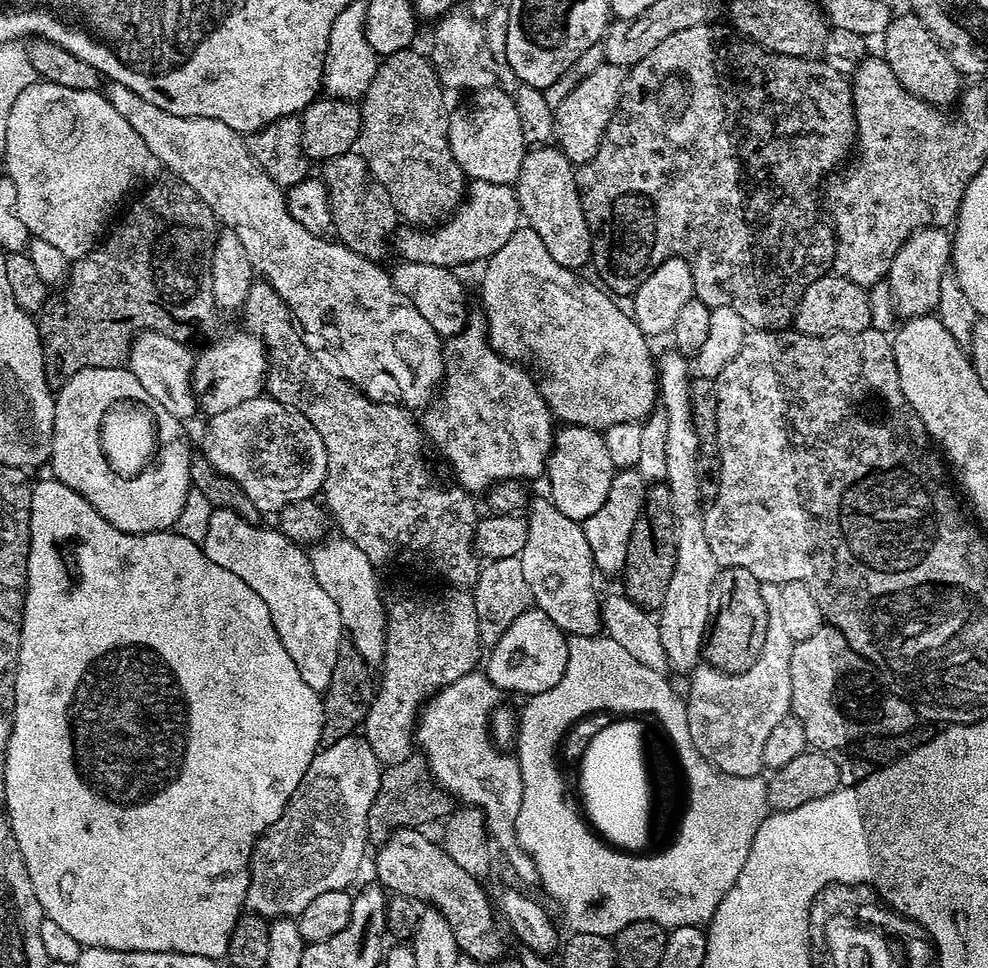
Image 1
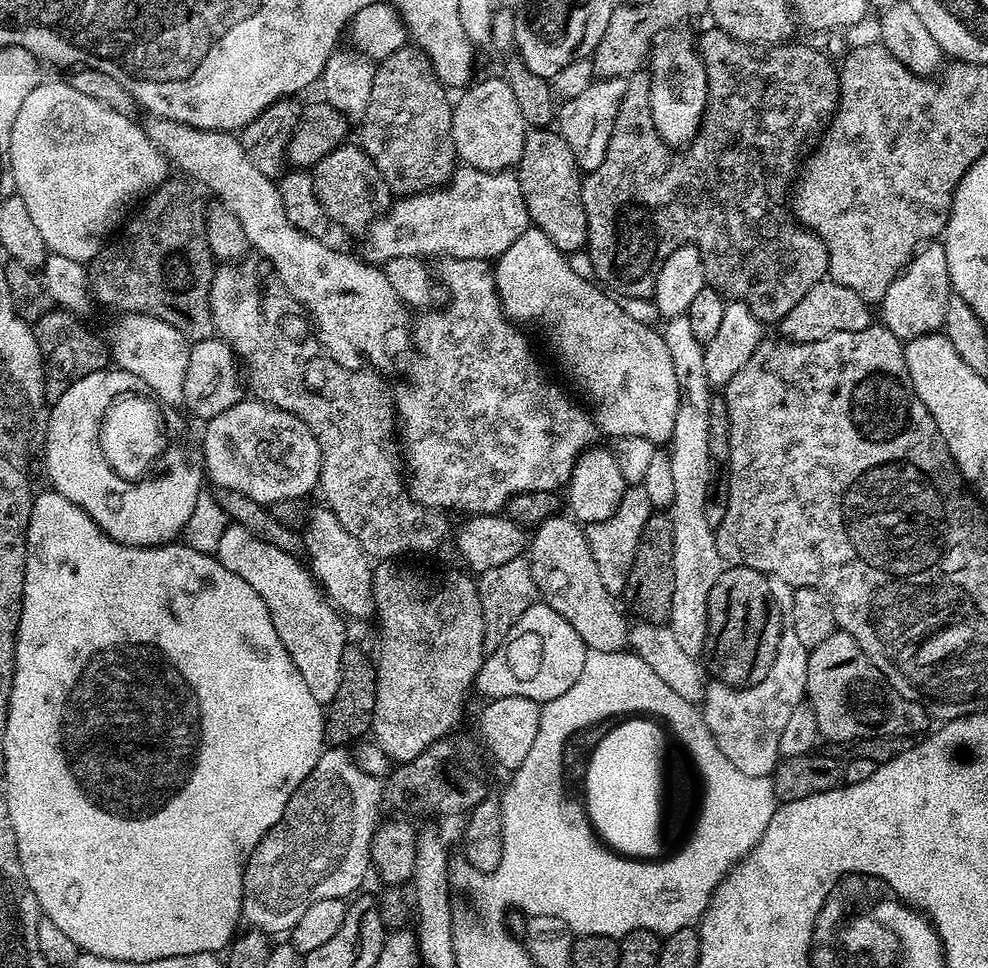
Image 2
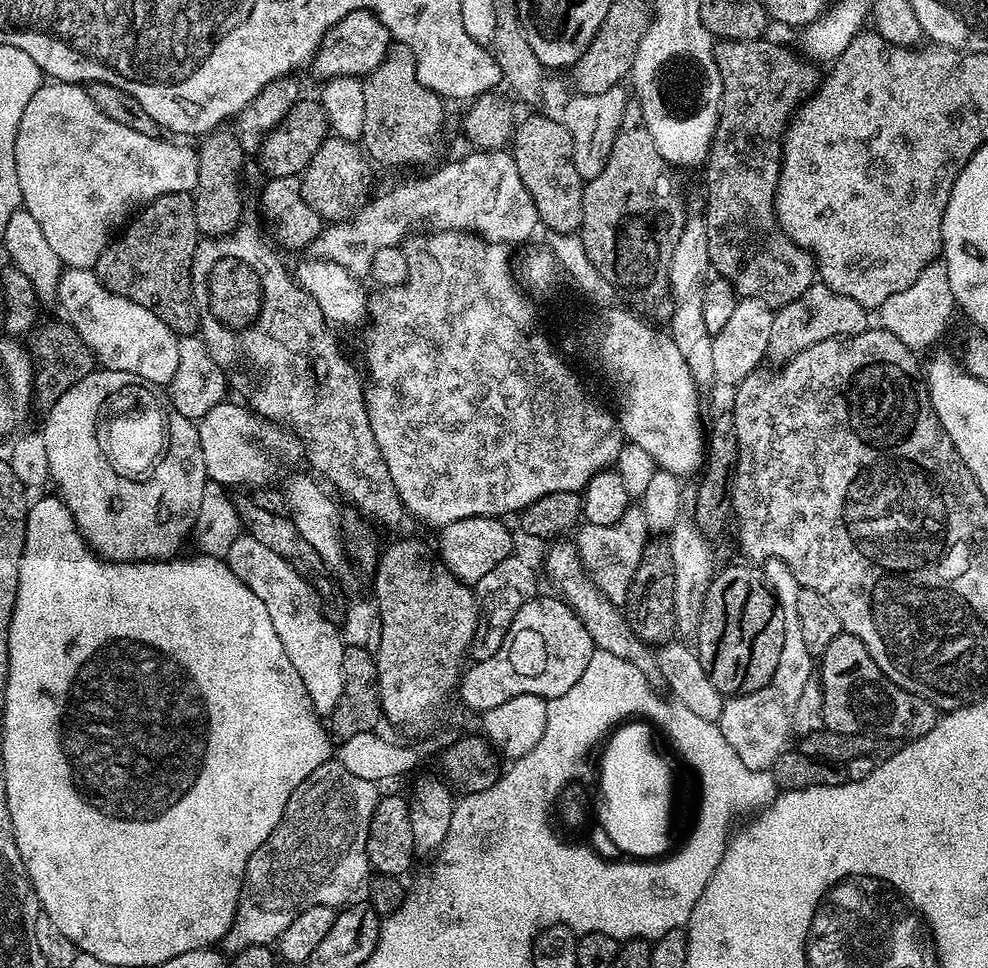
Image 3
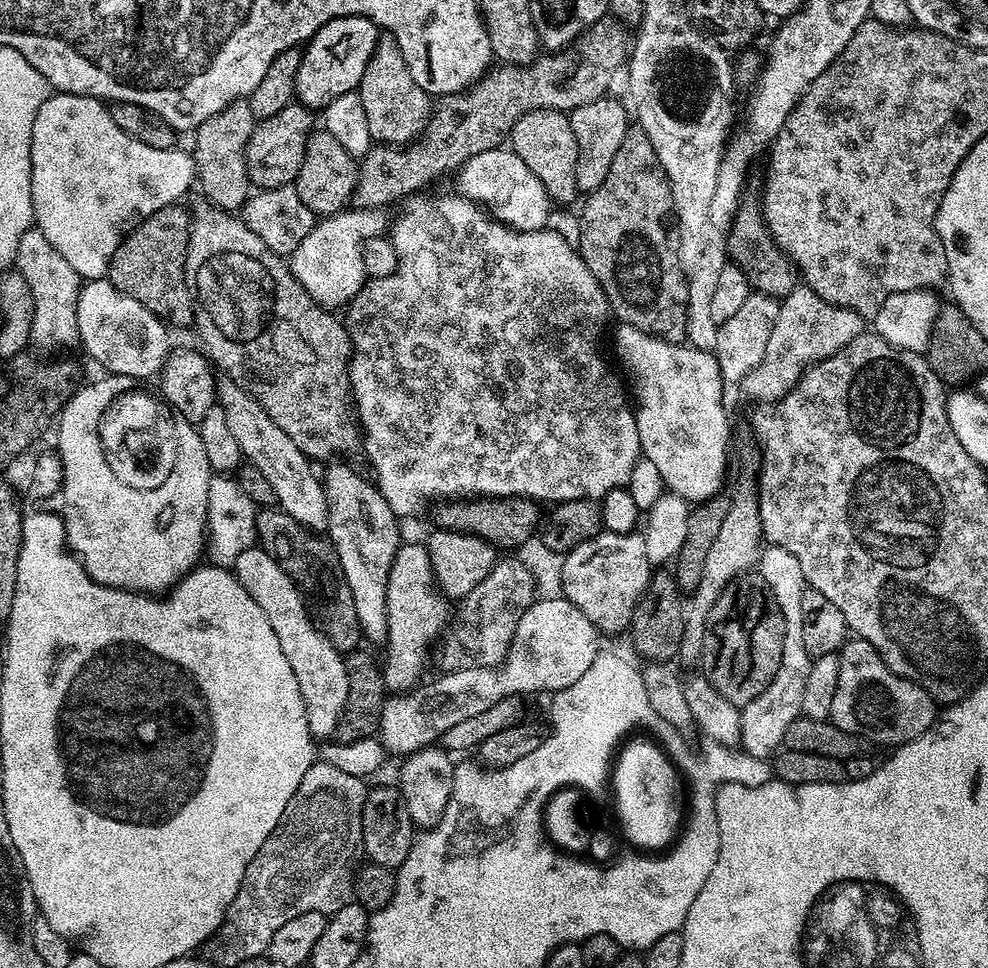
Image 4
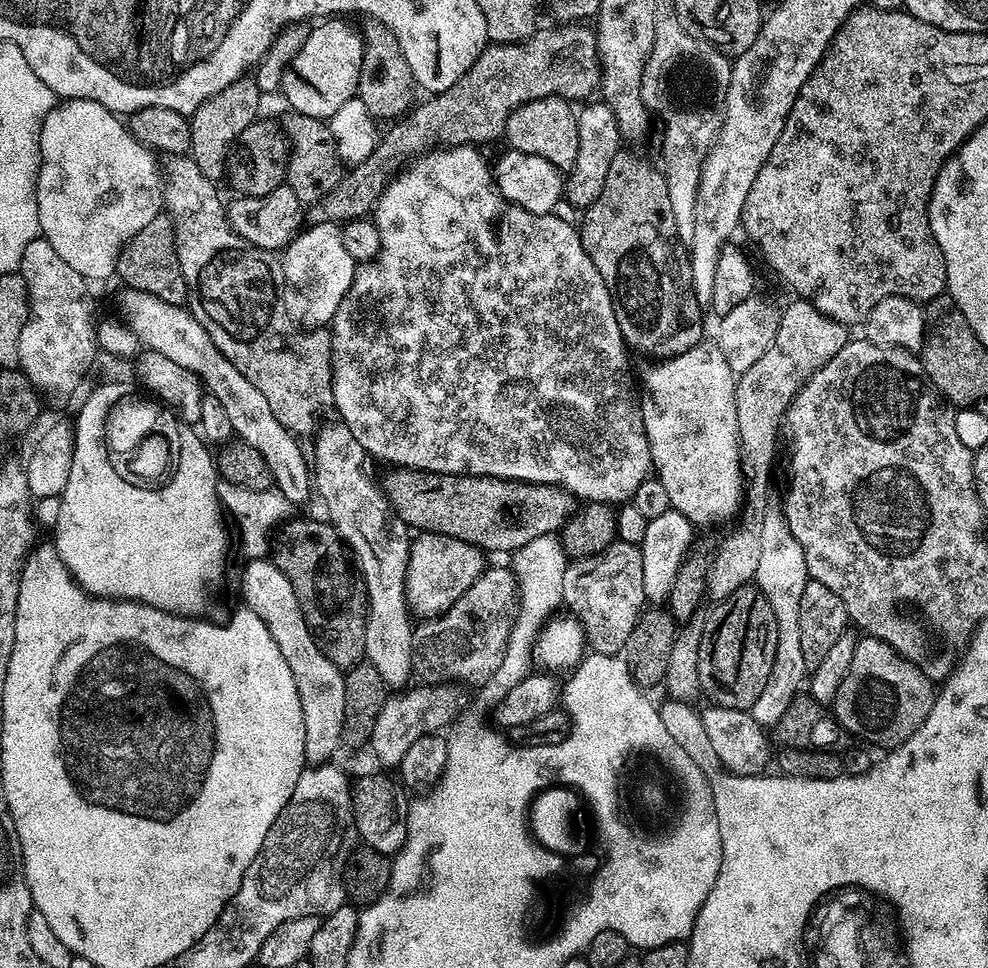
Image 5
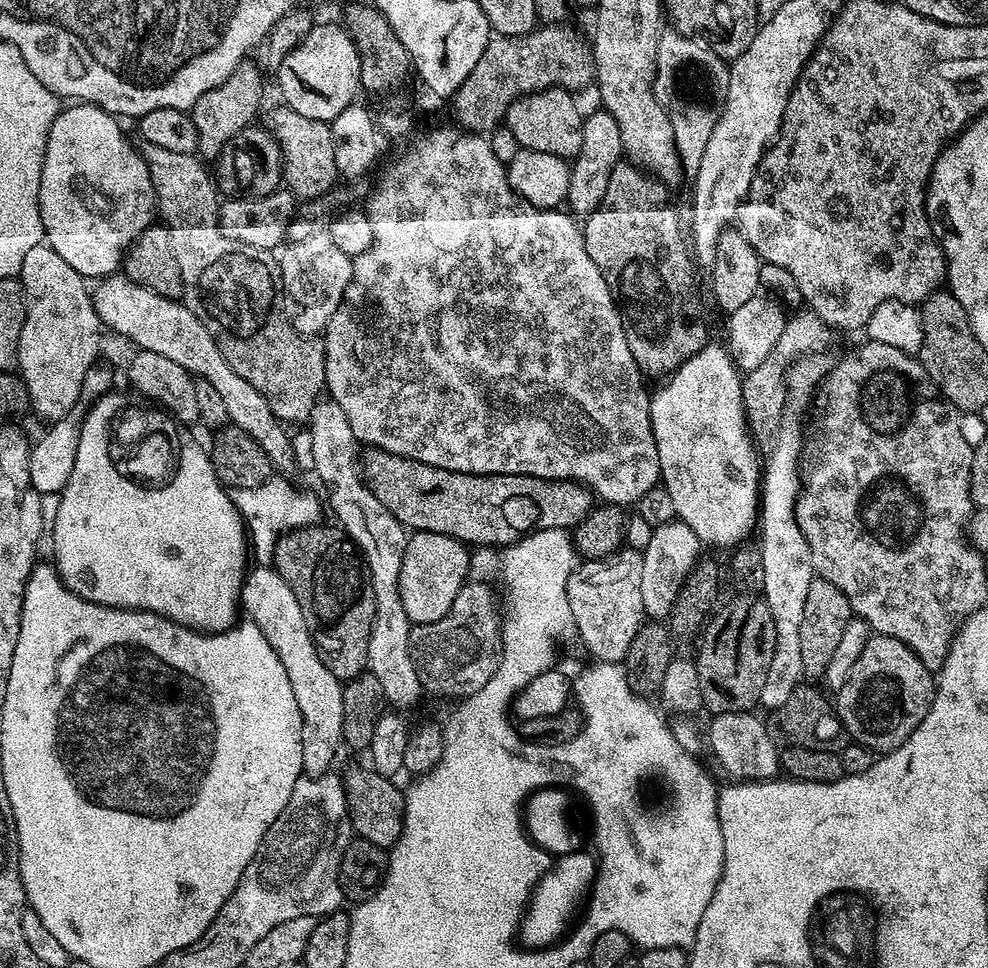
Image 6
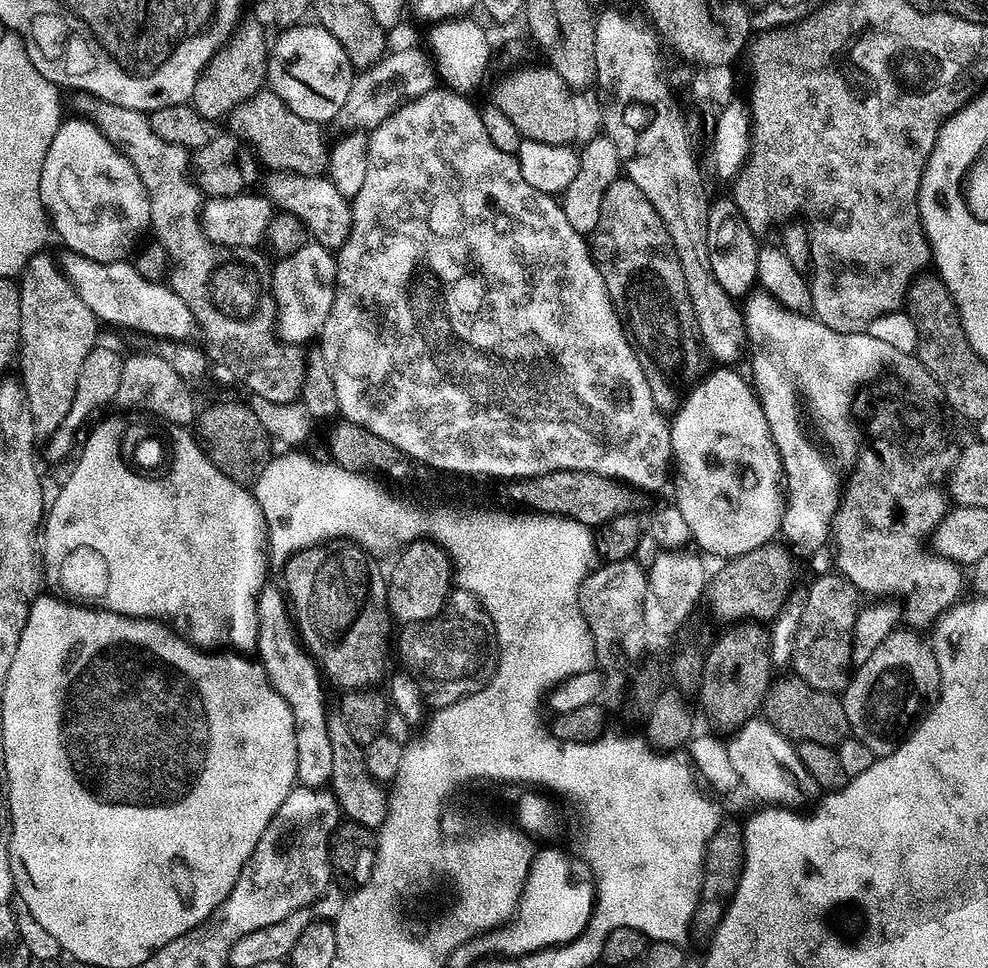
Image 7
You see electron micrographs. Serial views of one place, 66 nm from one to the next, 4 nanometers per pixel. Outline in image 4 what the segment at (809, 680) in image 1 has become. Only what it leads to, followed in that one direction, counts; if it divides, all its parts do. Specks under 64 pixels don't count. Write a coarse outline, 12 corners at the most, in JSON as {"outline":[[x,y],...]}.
{"outline":[[870,642],[838,655],[830,723],[899,746],[936,723],[922,686]]}

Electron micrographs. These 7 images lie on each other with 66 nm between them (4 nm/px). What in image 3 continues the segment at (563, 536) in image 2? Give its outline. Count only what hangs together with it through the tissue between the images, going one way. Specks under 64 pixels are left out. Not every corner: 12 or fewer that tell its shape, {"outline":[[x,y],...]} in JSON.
{"outline":[[553,543],[546,572],[595,647],[665,687],[656,654],[593,583],[573,543]]}

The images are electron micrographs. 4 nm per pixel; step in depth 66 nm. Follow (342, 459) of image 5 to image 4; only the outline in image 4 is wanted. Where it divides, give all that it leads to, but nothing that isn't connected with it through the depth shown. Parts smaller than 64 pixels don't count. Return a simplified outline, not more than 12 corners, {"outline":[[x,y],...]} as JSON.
{"outline":[[327,465],[327,535],[365,641],[387,638],[401,521],[371,479]]}

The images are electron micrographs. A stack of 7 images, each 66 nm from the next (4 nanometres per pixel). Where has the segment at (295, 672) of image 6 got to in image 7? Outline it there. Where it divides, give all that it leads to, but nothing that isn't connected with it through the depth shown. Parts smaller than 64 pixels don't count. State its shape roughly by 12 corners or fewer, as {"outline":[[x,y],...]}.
{"outline":[[285,593],[256,595],[254,645],[294,714],[297,781],[331,781],[325,677]]}

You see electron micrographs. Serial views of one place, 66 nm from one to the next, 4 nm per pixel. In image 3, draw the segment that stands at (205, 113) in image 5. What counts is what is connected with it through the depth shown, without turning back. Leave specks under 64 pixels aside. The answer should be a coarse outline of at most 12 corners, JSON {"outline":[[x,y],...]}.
{"outline":[[235,131],[198,144],[196,228],[201,237],[241,227]]}

